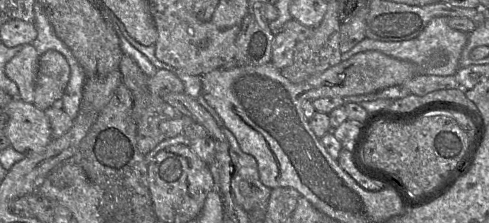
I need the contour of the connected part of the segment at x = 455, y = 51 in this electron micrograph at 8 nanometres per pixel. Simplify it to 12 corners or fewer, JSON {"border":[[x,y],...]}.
{"border":[[435,17],[416,38],[365,37],[341,61],[372,50],[455,75],[468,35]]}

